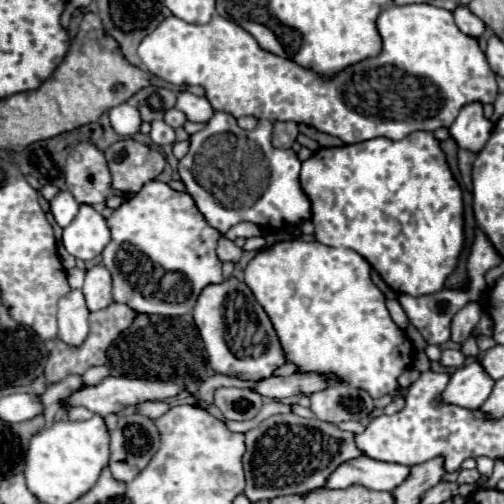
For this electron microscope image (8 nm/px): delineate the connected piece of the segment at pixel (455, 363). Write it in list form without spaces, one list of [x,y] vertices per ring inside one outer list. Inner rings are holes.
[[[444,349],[442,351],[442,357],[440,357],[440,365],[444,365],[444,367],[460,367],[462,363],[464,363],[464,355],[462,355],[462,351],[458,351],[458,349]]]

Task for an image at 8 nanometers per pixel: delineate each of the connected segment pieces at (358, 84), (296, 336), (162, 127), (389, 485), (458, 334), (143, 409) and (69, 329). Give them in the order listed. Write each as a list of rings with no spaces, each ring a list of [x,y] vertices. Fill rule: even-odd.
[[[426,3],[404,7],[392,5],[380,13],[378,31],[384,43],[378,57],[364,59],[326,81],[290,59],[260,49],[248,31],[220,15],[214,15],[206,25],[190,25],[178,17],[168,17],[140,43],[138,53],[142,63],[146,63],[146,69],[156,77],[162,77],[174,85],[202,85],[216,111],[226,111],[234,117],[252,115],[268,121],[306,123],[322,133],[342,139],[346,145],[376,137],[404,139],[414,131],[436,131],[440,127],[450,127],[460,109],[472,101],[480,101],[482,105],[494,103],[498,95],[496,75],[488,67],[486,55],[478,47],[478,41],[464,35],[456,27],[450,11],[428,7]]]
[[[294,239],[294,241],[280,241],[280,243],[272,245],[272,247],[260,251],[260,253],[248,263],[248,267],[246,267],[246,271],[244,271],[244,283],[250,287],[250,291],[254,293],[256,301],[258,301],[258,303],[264,307],[264,311],[268,313],[272,325],[276,327],[276,333],[280,335],[280,343],[282,343],[282,347],[284,347],[286,359],[292,361],[292,363],[296,363],[296,365],[298,365],[298,371],[304,371],[304,373],[306,373],[306,371],[314,371],[314,373],[336,373],[336,375],[340,375],[340,379],[344,379],[348,385],[352,385],[352,387],[364,387],[374,399],[378,399],[378,397],[382,397],[382,395],[394,393],[396,387],[398,387],[398,381],[396,381],[398,375],[400,375],[406,367],[412,365],[412,353],[414,353],[414,351],[412,351],[412,343],[408,341],[408,337],[404,335],[404,331],[402,331],[400,327],[396,327],[396,323],[390,319],[388,309],[386,309],[386,305],[384,305],[384,295],[380,293],[380,289],[378,289],[378,287],[372,283],[372,279],[370,279],[370,263],[368,263],[362,255],[358,255],[356,251],[326,247],[326,245],[318,243],[318,241],[312,241],[312,243],[308,243],[308,241],[298,241],[298,239]]]
[[[154,121],[152,131],[150,131],[150,139],[156,145],[172,145],[174,143],[174,129],[168,127],[164,121]]]
[[[360,455],[334,469],[328,477],[326,487],[348,489],[352,485],[362,485],[372,491],[394,491],[410,473],[410,467],[396,463],[380,463]]]
[[[468,303],[466,307],[462,307],[462,309],[454,315],[454,319],[452,319],[452,337],[450,337],[450,339],[452,339],[454,343],[466,341],[466,339],[472,335],[474,327],[478,325],[480,315],[482,315],[482,309],[480,309],[478,303]]]
[[[148,401],[148,403],[142,403],[140,405],[140,413],[152,417],[152,419],[158,419],[162,417],[166,411],[170,409],[170,405],[166,401]]]
[[[80,289],[64,295],[58,303],[58,337],[68,345],[80,345],[88,335],[88,315]]]

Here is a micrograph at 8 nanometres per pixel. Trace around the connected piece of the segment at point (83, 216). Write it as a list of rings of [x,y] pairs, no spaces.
[[[80,205],[74,221],[64,229],[64,247],[76,259],[88,261],[102,253],[110,241],[106,219],[90,205]]]

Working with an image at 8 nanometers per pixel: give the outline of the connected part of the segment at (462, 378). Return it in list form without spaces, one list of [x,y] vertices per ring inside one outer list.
[[[472,361],[470,365],[464,365],[450,375],[450,381],[440,395],[440,401],[444,405],[478,409],[480,403],[488,399],[492,387],[494,381],[484,375],[484,369],[478,365],[478,361]]]

